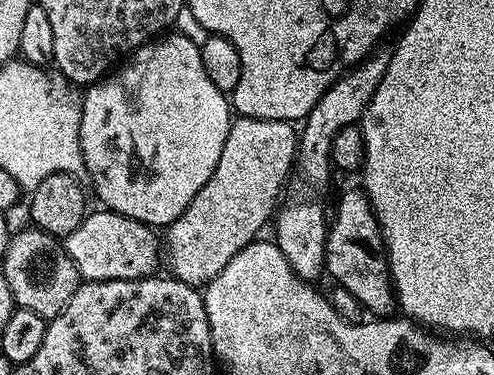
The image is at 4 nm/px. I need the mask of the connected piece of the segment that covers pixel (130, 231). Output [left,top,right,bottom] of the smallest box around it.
[63,208,162,282]

